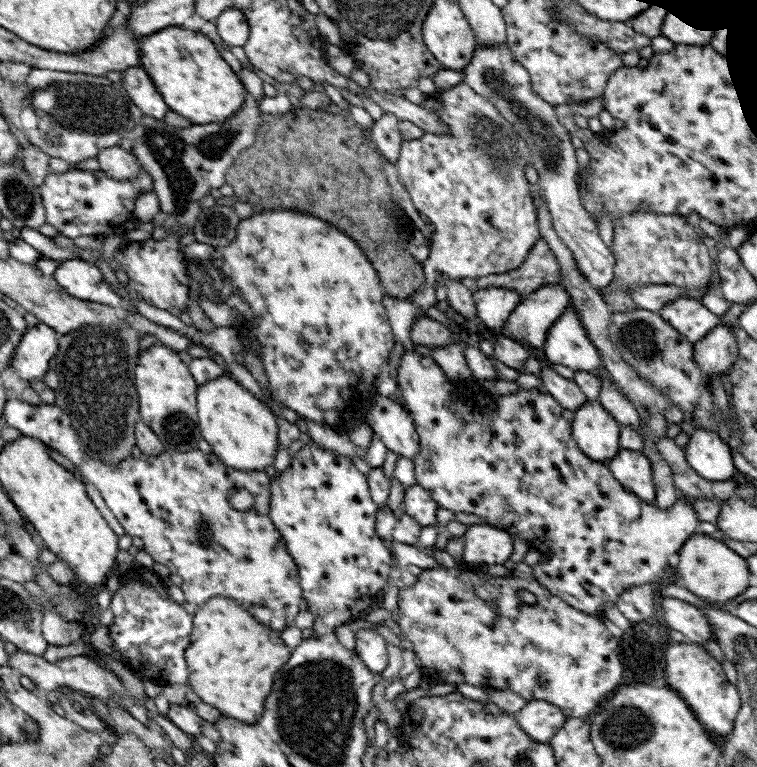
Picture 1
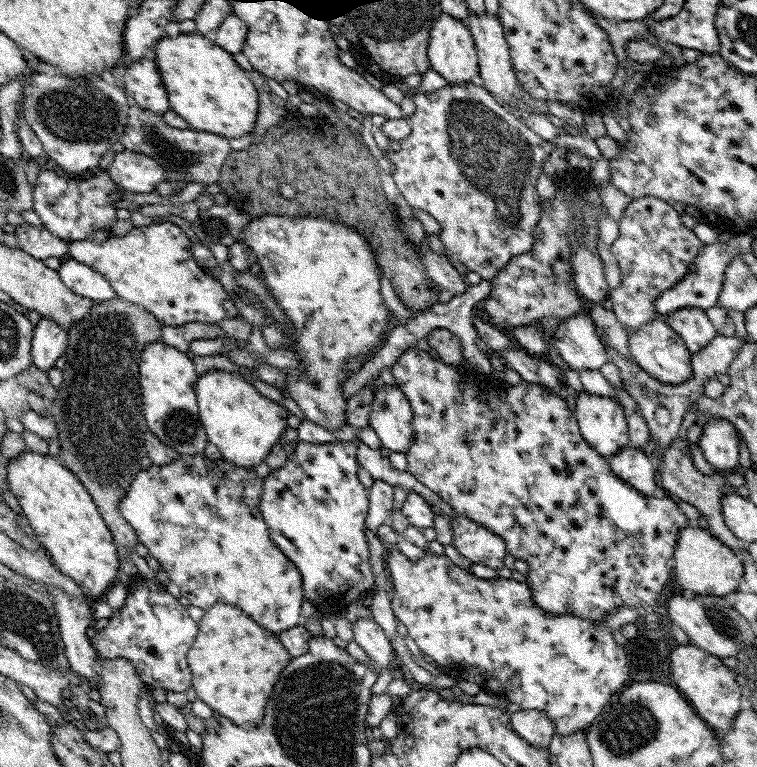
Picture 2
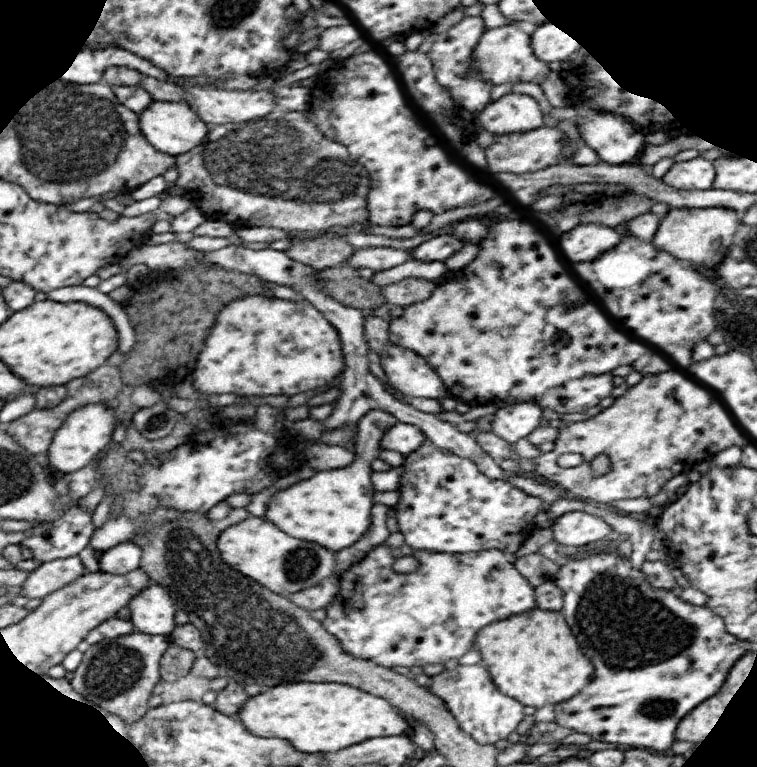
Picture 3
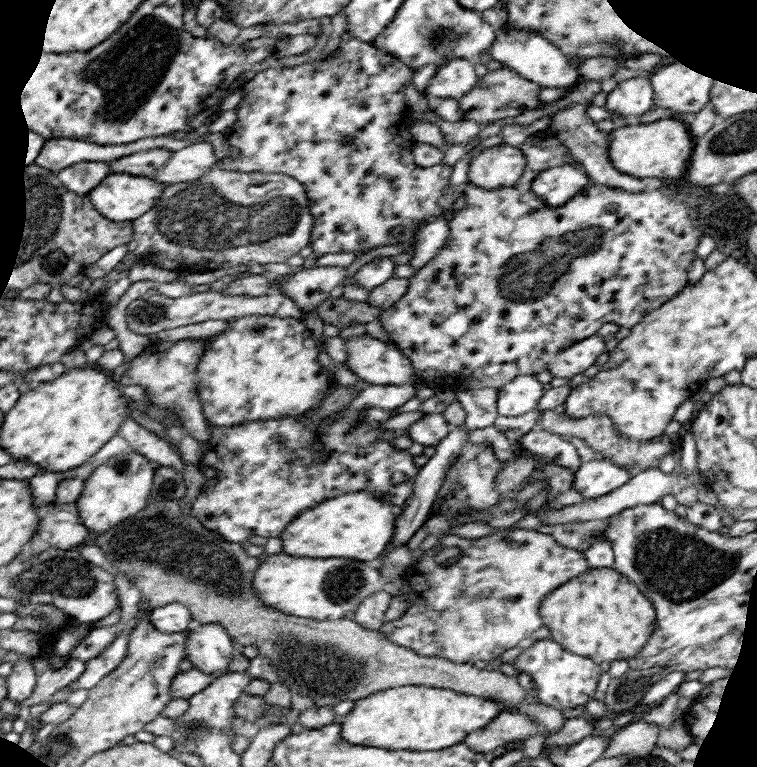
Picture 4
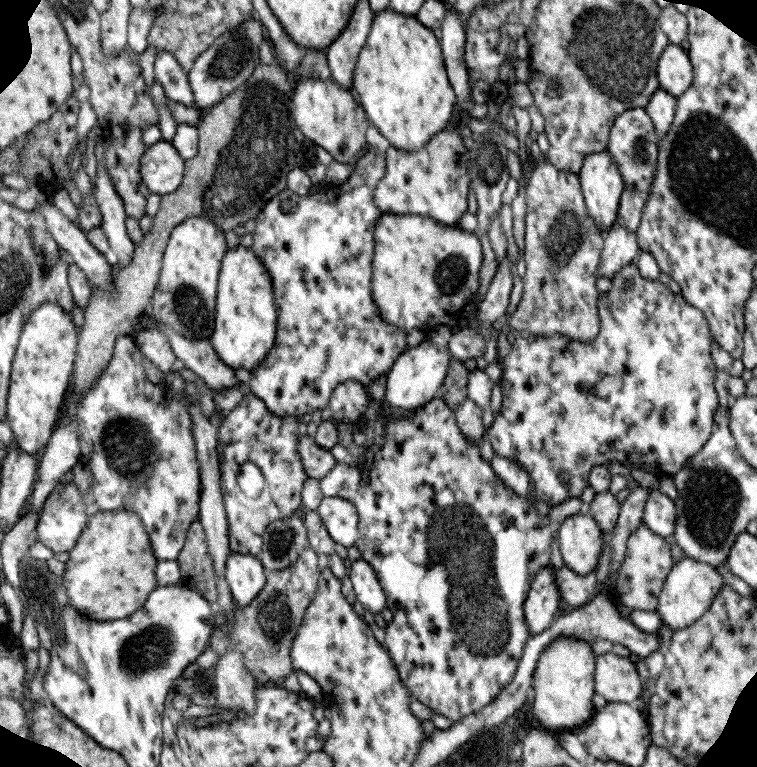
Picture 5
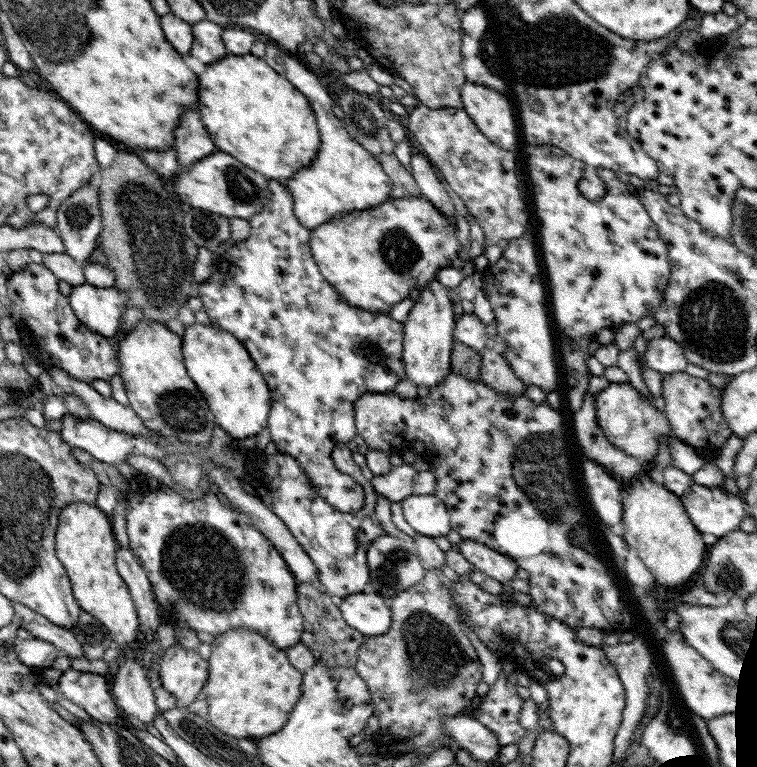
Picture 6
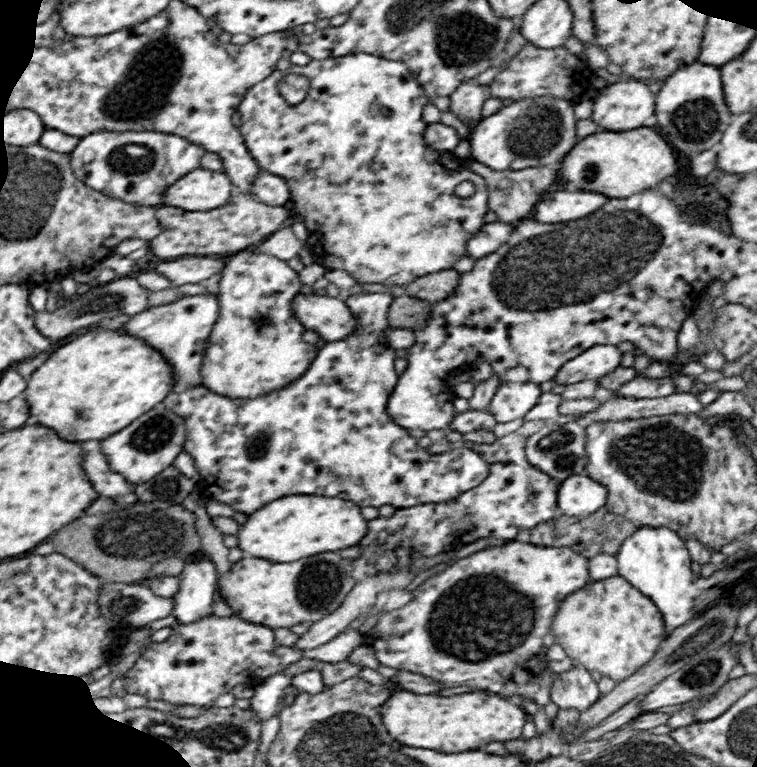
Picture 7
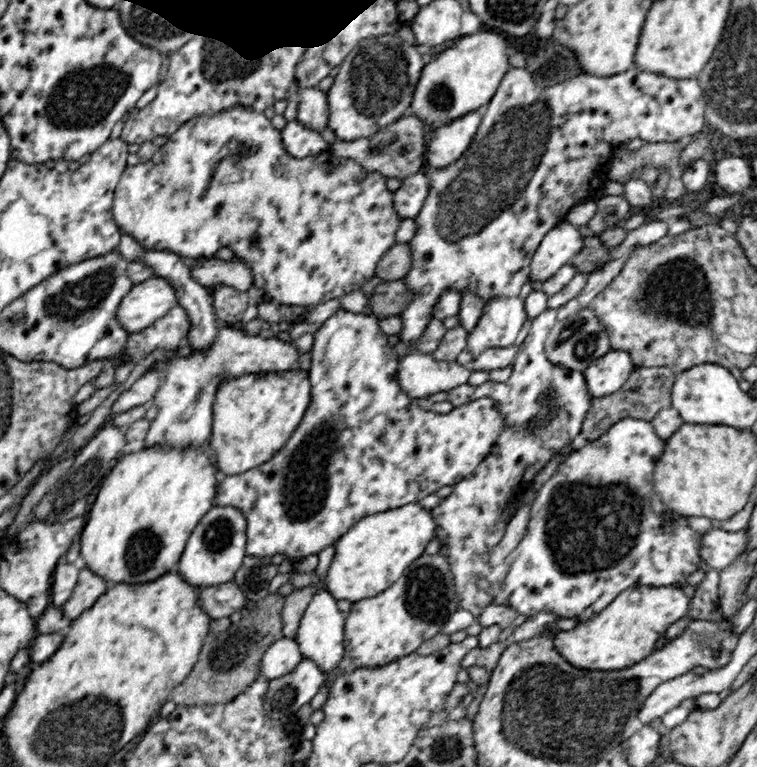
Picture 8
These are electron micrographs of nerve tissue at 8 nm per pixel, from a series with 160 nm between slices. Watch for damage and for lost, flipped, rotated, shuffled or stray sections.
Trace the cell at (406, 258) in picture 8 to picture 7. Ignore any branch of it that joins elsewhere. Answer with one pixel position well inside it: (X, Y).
(431, 288)

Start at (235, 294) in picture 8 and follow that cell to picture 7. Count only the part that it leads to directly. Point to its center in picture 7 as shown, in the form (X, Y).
(284, 245)

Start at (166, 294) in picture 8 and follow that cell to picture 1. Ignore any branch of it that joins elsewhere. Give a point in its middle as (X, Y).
(446, 32)

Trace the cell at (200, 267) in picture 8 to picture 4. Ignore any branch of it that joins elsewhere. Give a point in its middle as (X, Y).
(194, 162)

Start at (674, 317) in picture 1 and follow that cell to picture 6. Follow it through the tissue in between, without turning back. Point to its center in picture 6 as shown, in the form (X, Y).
(664, 355)

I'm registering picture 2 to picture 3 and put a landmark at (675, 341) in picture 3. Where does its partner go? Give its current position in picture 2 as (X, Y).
(603, 602)

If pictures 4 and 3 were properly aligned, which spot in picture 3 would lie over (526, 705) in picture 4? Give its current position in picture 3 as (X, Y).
(447, 727)

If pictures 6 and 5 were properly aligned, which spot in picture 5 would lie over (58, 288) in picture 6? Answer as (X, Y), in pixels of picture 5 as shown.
(152, 133)

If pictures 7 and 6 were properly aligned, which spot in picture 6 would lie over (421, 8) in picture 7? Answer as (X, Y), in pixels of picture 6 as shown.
(728, 277)

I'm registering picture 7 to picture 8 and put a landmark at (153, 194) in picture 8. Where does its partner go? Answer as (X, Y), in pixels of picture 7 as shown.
(283, 105)

